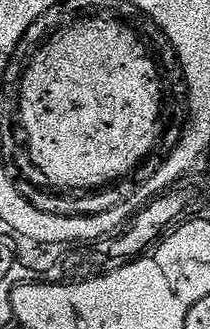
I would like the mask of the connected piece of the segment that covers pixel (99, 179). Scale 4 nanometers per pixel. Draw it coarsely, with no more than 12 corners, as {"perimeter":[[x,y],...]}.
{"perimeter":[[110,19],[58,32],[20,125],[54,189],[94,193],[158,139],[162,87]]}

